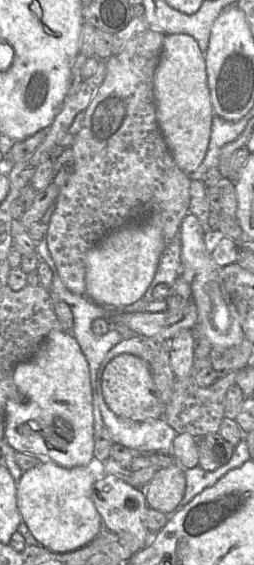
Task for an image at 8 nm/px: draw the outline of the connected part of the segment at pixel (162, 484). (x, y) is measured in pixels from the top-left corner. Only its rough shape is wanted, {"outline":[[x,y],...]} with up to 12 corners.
{"outline":[[178,464],[143,486],[150,508],[170,513],[184,496]]}

